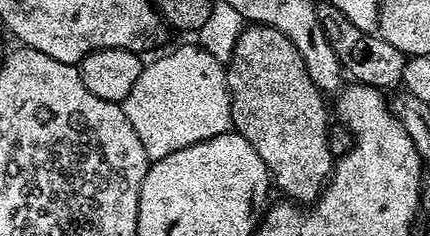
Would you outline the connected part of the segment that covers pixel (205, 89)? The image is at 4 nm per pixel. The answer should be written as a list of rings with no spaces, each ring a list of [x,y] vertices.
[[[194,42],[180,45],[171,56],[147,63],[121,105],[152,162],[234,127],[226,64]]]

